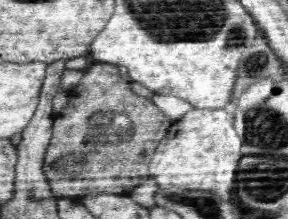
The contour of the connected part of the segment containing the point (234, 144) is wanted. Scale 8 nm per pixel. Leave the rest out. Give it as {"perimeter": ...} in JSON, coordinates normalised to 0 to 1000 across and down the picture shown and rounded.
{"perimeter":[[[674,493],[601,557],[542,667],[517,744],[524,813],[545,822],[556,863],[635,849],[649,868],[802,877],[830,731],[844,721],[837,667],[844,644],[813,589],[813,530],[781,493]]]}

